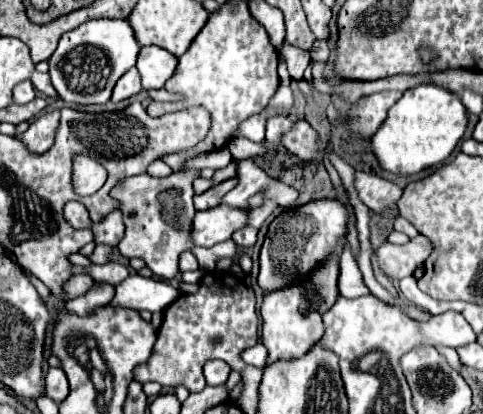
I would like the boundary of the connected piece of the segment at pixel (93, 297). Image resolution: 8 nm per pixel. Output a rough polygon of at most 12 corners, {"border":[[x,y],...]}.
{"border":[[98,282],[84,296],[66,302],[66,308],[86,316],[110,304],[114,286]]}

